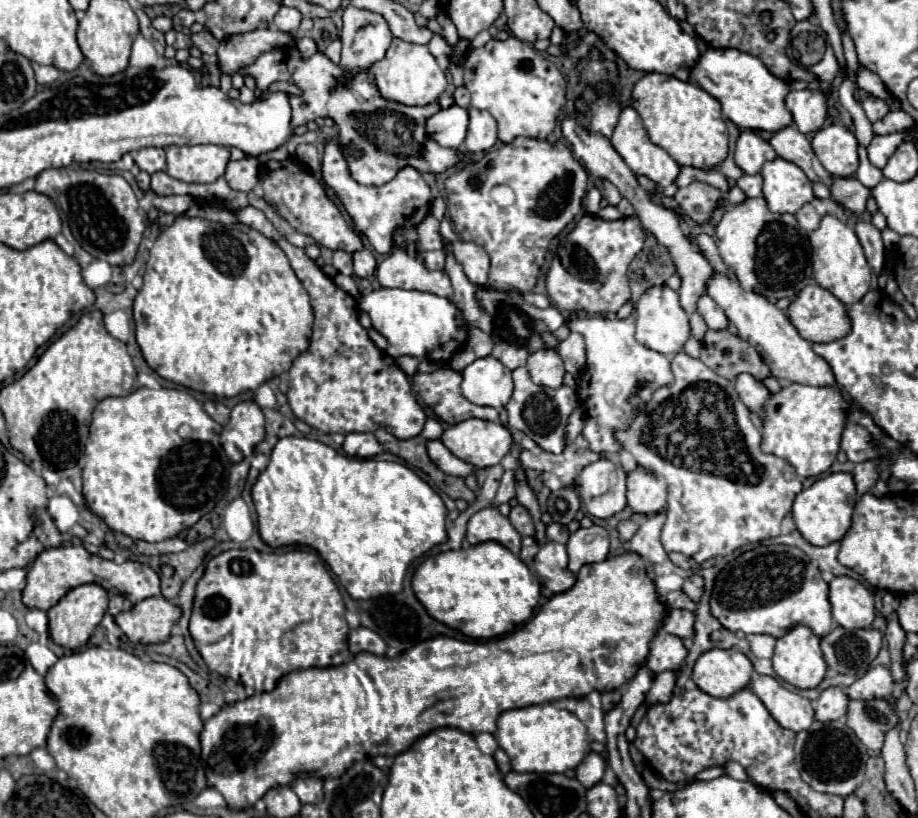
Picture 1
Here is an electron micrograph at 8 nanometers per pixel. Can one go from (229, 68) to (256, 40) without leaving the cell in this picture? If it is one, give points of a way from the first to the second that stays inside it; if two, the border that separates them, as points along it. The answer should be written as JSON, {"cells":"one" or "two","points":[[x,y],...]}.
{"cells":"one","points":[[241,55]]}

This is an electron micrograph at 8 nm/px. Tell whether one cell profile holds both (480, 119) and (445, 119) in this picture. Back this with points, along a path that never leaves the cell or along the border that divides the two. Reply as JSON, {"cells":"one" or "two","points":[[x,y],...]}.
{"cells":"two","points":[[462,147],[464,140],[466,139],[466,134],[468,133],[468,109]]}

